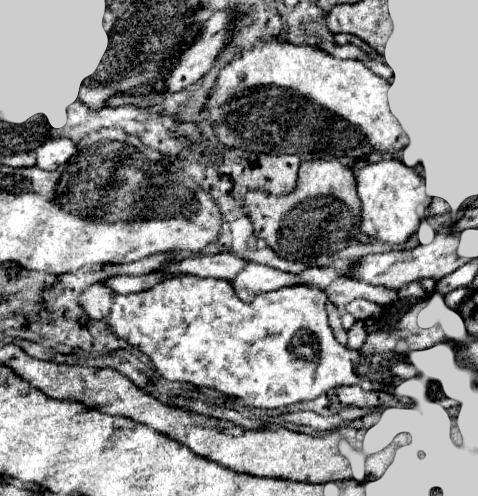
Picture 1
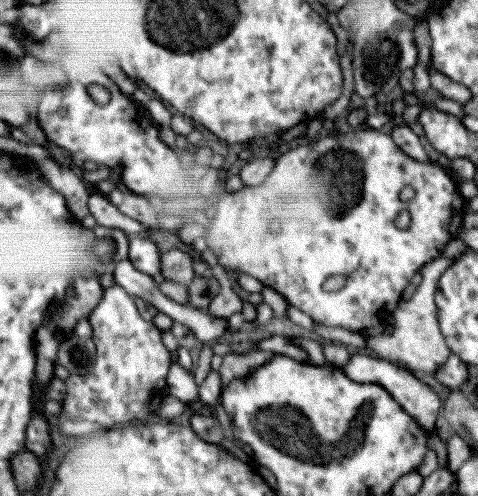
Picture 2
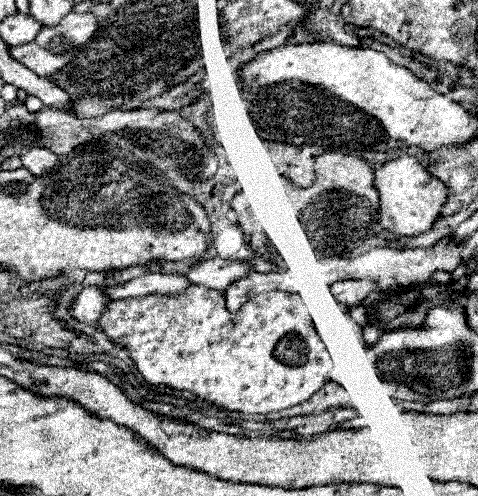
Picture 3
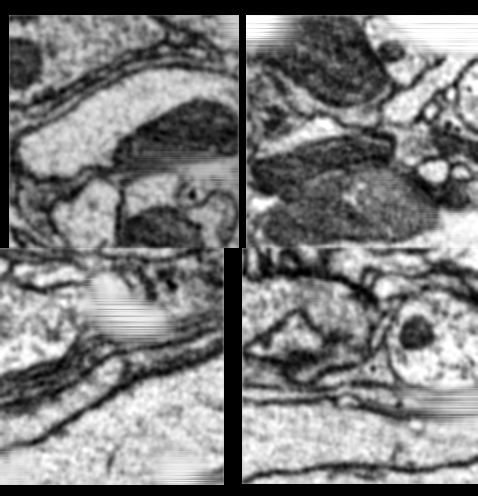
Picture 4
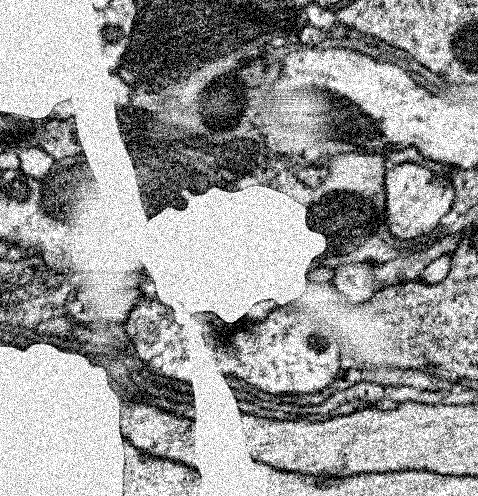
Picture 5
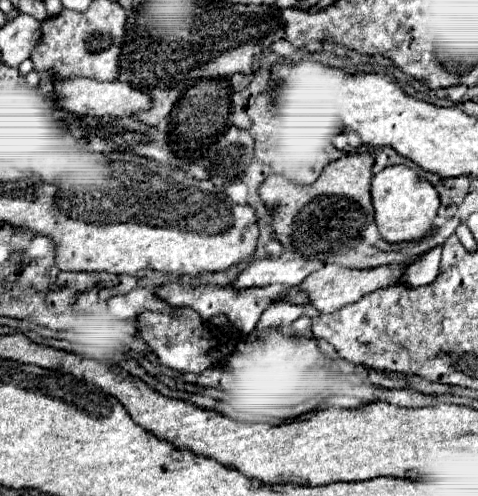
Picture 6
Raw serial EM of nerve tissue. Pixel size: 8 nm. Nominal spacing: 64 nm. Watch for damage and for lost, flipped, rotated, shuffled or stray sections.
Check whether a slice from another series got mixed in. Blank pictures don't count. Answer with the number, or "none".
2

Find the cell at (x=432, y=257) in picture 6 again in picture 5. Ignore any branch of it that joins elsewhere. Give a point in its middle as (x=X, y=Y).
(x=436, y=271)

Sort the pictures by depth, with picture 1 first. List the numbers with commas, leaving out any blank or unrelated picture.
1, 3, 4, 5, 6

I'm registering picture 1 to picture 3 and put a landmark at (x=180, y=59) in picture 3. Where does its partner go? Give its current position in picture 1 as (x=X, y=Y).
(x=188, y=56)

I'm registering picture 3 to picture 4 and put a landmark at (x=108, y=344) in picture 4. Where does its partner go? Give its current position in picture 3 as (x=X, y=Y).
(x=100, y=361)

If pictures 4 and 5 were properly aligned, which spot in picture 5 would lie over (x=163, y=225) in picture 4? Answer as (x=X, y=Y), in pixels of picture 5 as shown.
(x=334, y=208)

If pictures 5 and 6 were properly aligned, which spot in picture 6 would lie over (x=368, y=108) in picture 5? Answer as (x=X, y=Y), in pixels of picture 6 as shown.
(x=350, y=113)

